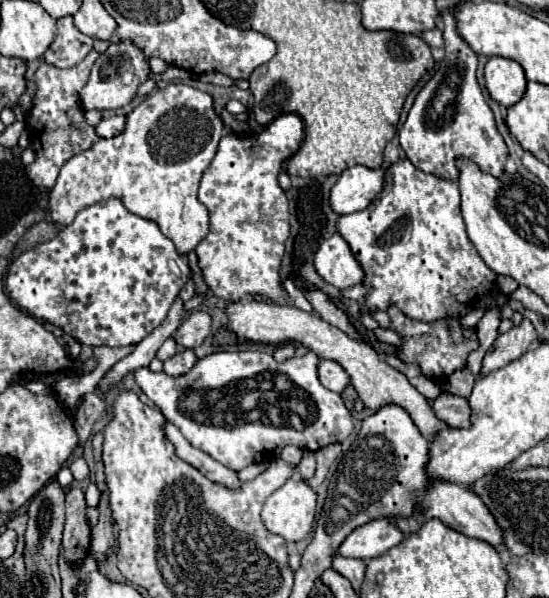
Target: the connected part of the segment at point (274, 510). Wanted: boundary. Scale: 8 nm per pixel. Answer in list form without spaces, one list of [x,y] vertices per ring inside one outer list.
[[[290,478],[282,488],[270,494],[262,508],[262,522],[266,530],[282,536],[286,542],[304,540],[312,530],[314,516],[316,516],[316,492],[310,486],[306,486],[302,480],[294,480],[294,478]]]

